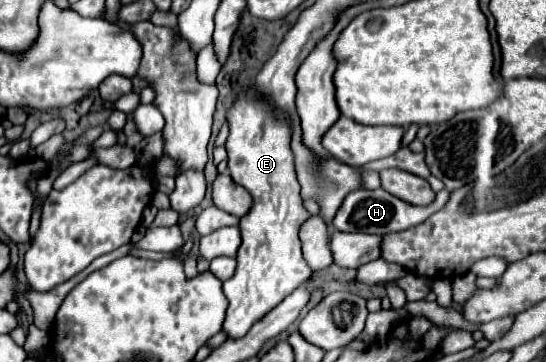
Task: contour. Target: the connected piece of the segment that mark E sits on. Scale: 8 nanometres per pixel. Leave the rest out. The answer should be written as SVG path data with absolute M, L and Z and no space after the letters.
M243 93L229 109L227 121L231 129L225 143L229 175L253 197L251 211L239 223L243 243L237 251L237 271L223 285L225 297L229 299L223 331L227 339L241 339L257 319L263 319L267 311L275 309L303 279L309 279L313 271L301 255L301 241L297 237L309 213L303 209L299 195L301 187L289 149L291 131L285 119L265 99L247 97L247 93Z

